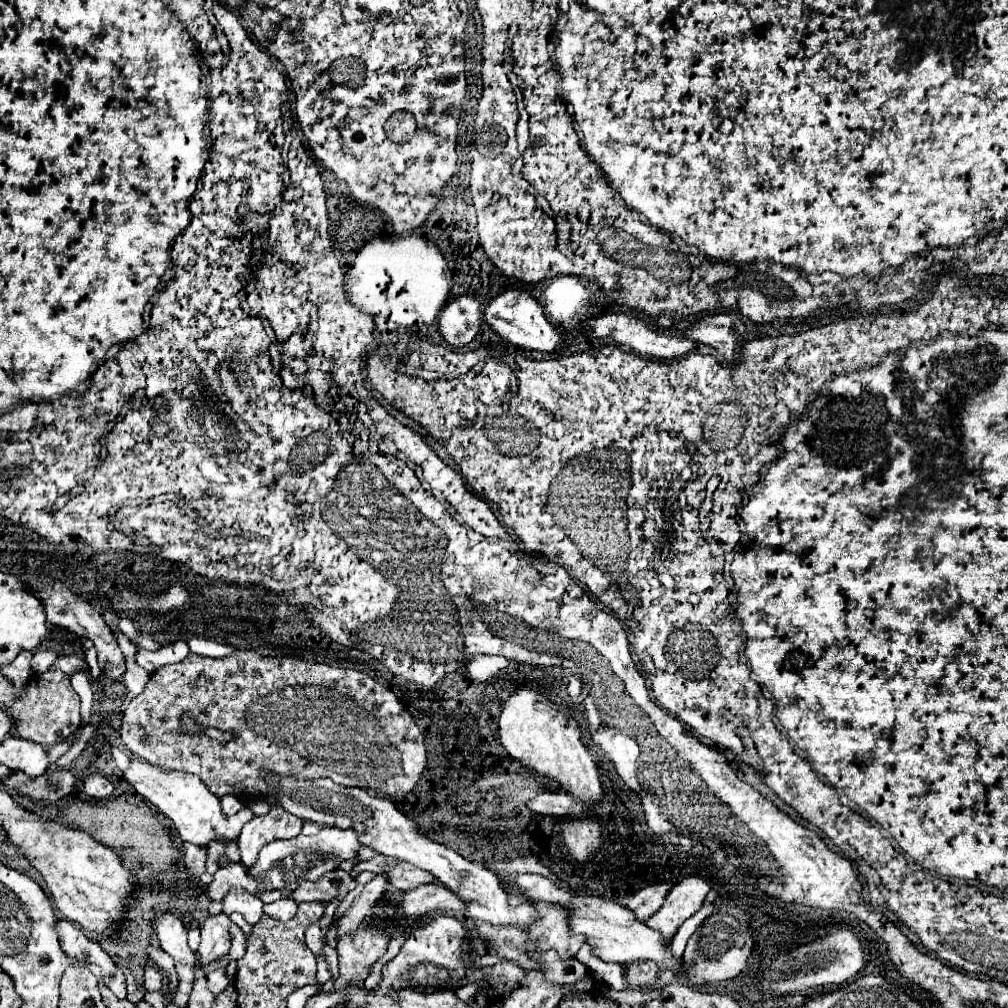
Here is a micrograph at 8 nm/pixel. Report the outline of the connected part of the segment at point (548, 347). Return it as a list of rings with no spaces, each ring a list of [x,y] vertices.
[[[509,289],[501,295],[497,295],[487,309],[483,311],[483,319],[485,323],[507,343],[523,347],[523,349],[533,349],[533,351],[553,351],[555,347],[559,347],[561,343],[567,341],[565,333],[561,333],[559,329],[555,329],[553,325],[549,325],[549,321],[543,315],[543,307],[527,293],[527,291],[519,291],[519,289]]]

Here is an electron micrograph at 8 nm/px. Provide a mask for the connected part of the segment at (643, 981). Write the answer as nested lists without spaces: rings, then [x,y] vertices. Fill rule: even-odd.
[[[633,961],[625,967],[625,983],[629,989],[643,989],[657,979],[659,967],[655,961]]]

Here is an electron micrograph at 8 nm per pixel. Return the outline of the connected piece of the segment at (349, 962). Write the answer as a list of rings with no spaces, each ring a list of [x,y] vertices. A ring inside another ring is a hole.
[[[361,927],[353,935],[347,935],[337,945],[339,953],[339,979],[333,983],[333,991],[341,991],[349,985],[361,987],[369,977],[371,965],[387,951],[389,939],[383,929]]]

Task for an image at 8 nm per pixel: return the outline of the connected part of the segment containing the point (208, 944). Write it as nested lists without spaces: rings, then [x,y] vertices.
[[[225,913],[207,917],[207,921],[201,929],[201,943],[197,949],[201,967],[207,967],[209,963],[227,955],[229,945],[231,945],[229,925],[231,925],[231,919]]]

